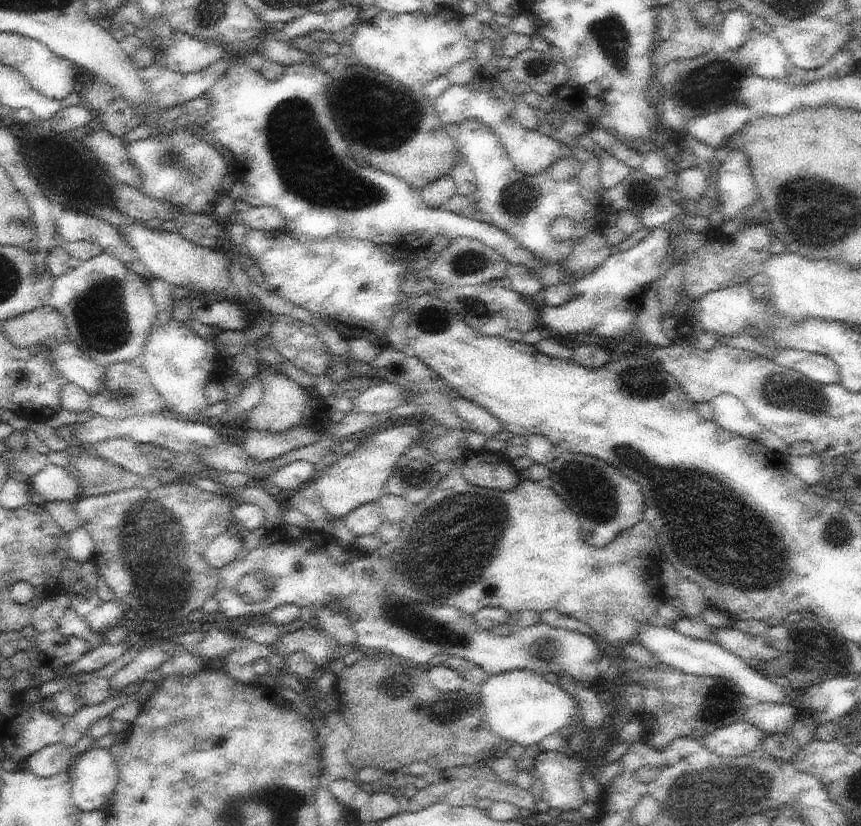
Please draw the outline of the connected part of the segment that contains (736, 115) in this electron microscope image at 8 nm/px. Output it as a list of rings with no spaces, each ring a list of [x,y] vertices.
[[[728,104],[718,112],[698,116],[687,121],[687,134],[696,136],[697,140],[714,148],[717,155],[723,150],[728,138],[740,132],[746,126],[748,106]]]

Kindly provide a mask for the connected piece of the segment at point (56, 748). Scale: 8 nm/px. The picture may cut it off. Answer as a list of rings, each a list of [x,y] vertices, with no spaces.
[[[62,741],[34,752],[22,764],[36,776],[48,778],[59,772],[68,771],[75,758],[73,748],[66,746]]]

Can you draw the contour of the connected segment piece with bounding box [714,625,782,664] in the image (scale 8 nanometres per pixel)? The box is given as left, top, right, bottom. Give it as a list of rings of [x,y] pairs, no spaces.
[[[734,625],[720,627],[719,630],[716,630],[714,641],[745,662],[759,659],[760,664],[763,664],[777,660],[778,656],[782,656],[782,652],[778,648],[772,648],[764,637],[744,634]]]

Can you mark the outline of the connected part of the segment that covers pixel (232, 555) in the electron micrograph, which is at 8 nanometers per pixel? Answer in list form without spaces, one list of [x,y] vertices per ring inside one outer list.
[[[232,528],[214,538],[206,548],[204,558],[211,567],[221,569],[236,560],[238,552],[242,549],[244,549],[242,535]]]

